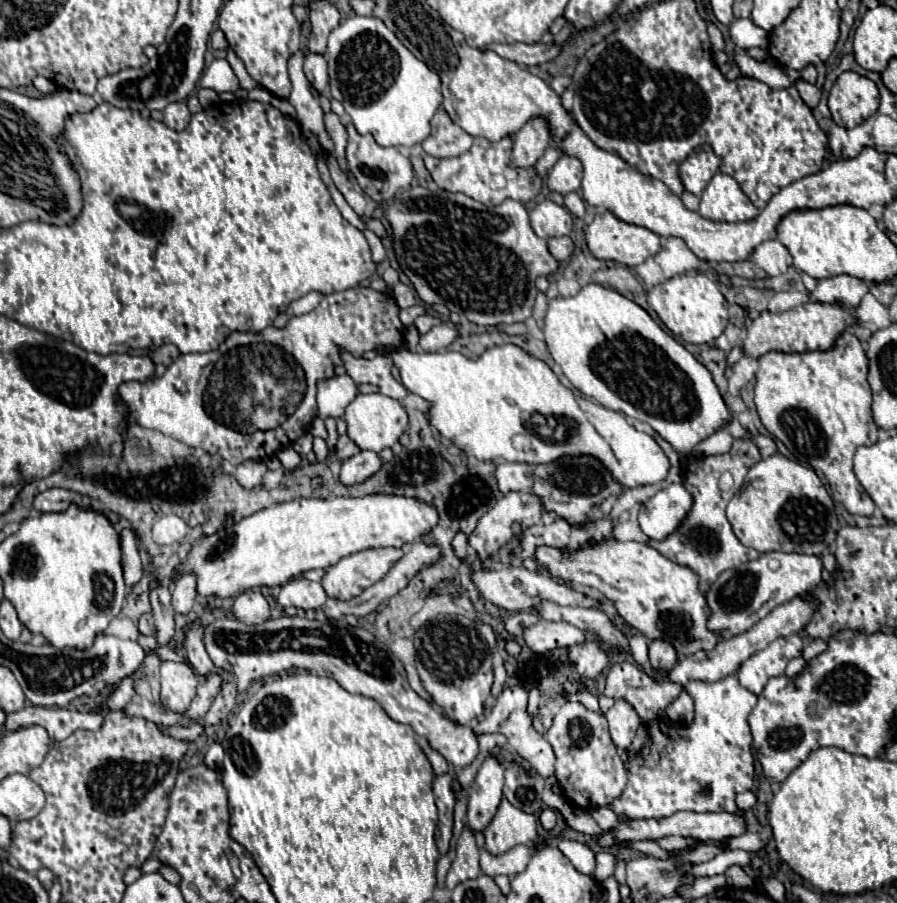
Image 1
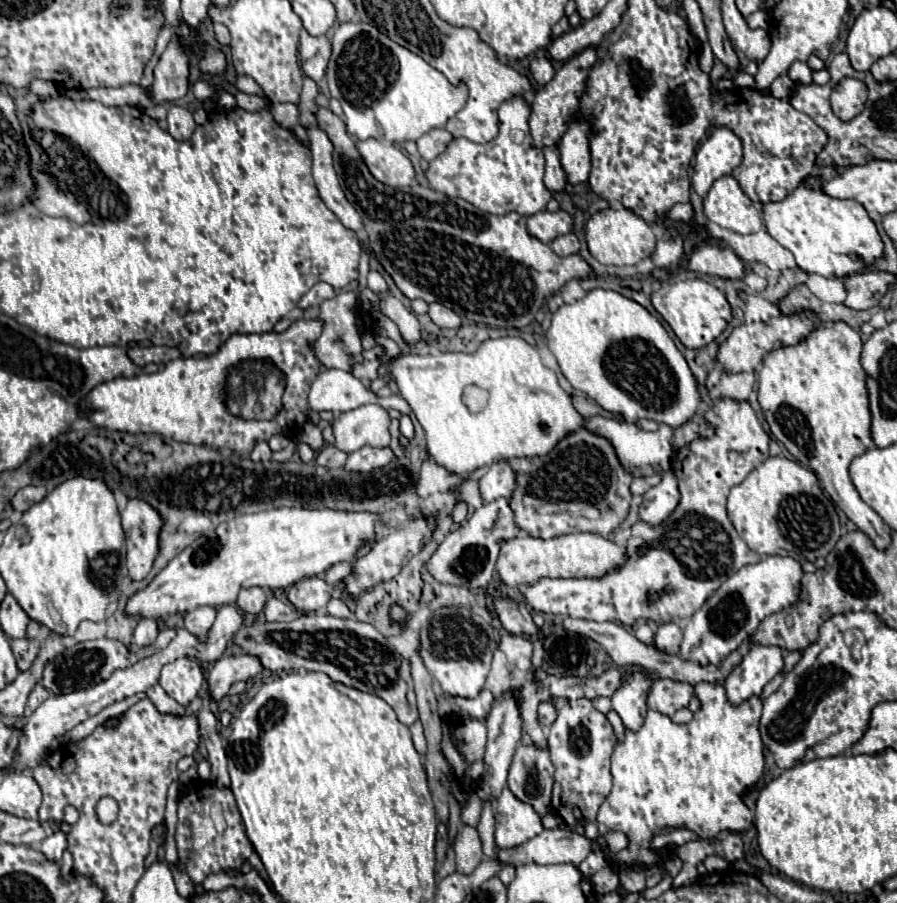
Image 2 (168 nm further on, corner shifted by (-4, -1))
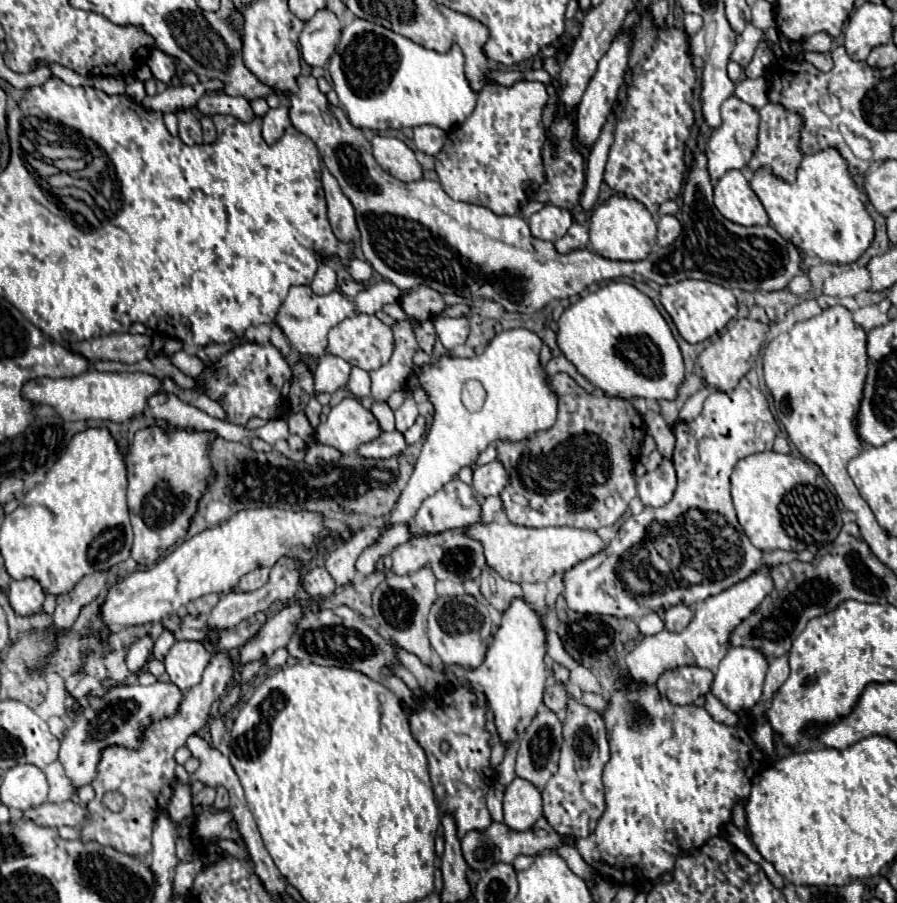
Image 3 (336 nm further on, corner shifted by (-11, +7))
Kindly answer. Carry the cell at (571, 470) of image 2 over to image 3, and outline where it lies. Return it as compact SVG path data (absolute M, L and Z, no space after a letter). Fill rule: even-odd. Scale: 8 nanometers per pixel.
M555 374L551 386L559 396L559 416L553 428L537 432L533 440L523 442L499 442L499 460L509 474L509 486L501 492L505 502L505 512L513 524L543 528L543 526L575 526L587 530L599 530L603 526L613 526L627 510L631 498L635 498L635 478L633 468L639 458L641 440L645 436L643 416L633 408L629 400L601 398L587 394L569 374ZM521 494L525 500L525 510L519 510L515 496Z

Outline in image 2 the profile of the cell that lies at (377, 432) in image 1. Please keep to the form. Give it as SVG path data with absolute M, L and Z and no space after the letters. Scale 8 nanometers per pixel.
M364 404L350 412L336 416L334 430L334 446L346 454L360 450L362 446L382 448L388 446L388 412L378 404Z

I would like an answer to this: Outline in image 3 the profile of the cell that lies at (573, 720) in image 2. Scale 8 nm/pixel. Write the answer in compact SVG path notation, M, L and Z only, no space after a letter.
M569 698L563 720L563 746L559 772L543 790L543 814L559 834L573 834L577 840L593 834L597 820L605 810L603 768L609 762L609 744L601 712L587 708L577 698Z

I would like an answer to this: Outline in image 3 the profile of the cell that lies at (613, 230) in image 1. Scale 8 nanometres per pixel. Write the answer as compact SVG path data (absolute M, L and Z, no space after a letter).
M611 196L607 202L599 204L591 214L589 224L593 250L609 260L643 260L649 256L653 244L657 242L657 222L651 212L633 198Z

